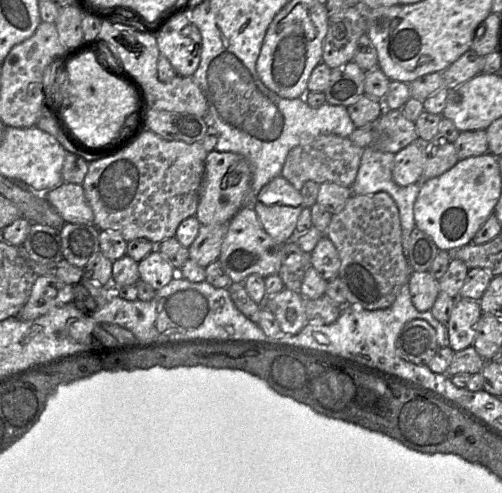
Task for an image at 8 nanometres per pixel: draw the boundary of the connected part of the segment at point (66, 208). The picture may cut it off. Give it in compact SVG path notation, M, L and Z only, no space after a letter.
M62 182L42 194L65 223L94 225L94 214L81 184Z

